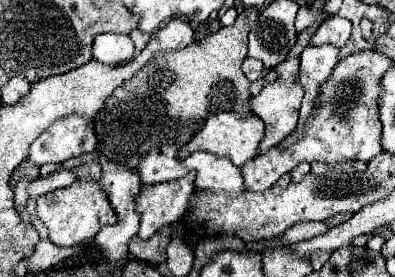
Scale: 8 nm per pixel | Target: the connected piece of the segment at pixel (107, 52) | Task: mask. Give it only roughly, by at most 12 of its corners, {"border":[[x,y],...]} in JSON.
{"border":[[129,35],[95,37],[93,59],[121,65],[133,59]]}

